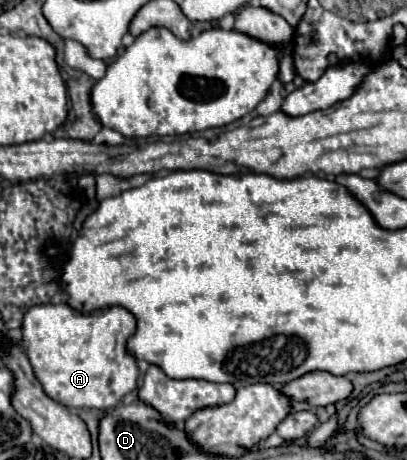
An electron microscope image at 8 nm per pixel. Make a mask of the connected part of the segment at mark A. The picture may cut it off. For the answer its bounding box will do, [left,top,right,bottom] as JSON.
[21,304,139,410]

